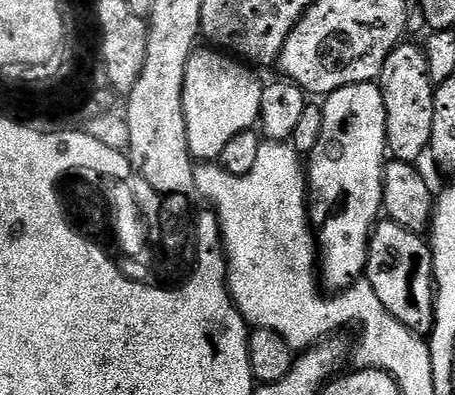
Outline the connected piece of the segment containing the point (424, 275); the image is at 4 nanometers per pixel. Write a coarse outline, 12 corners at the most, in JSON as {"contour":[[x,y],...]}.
{"contour":[[378,222],[364,278],[395,321],[422,337],[437,308],[433,249]]}

